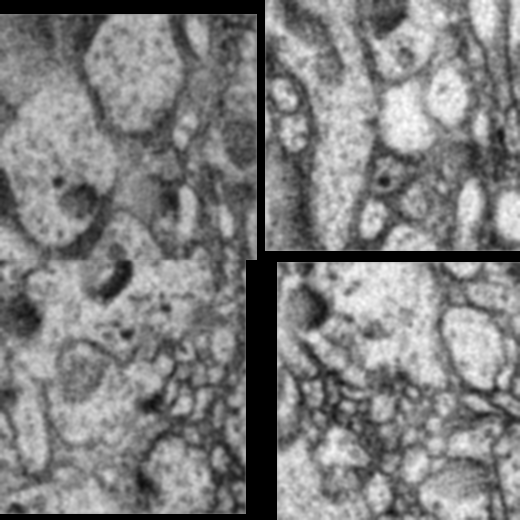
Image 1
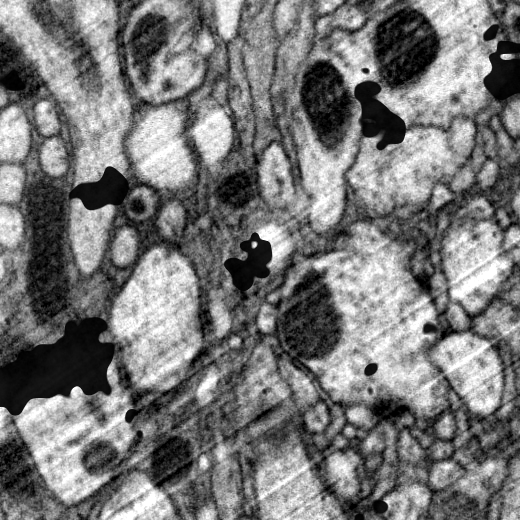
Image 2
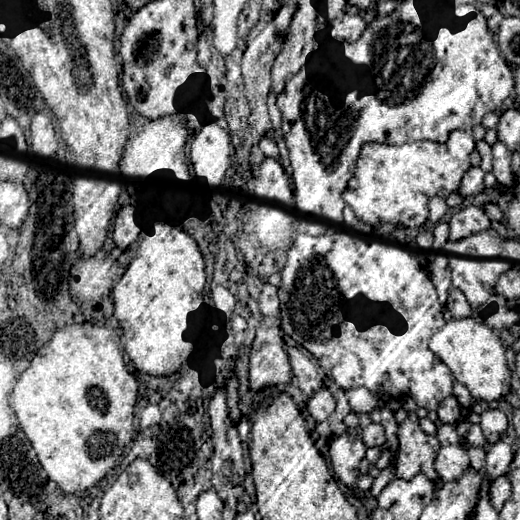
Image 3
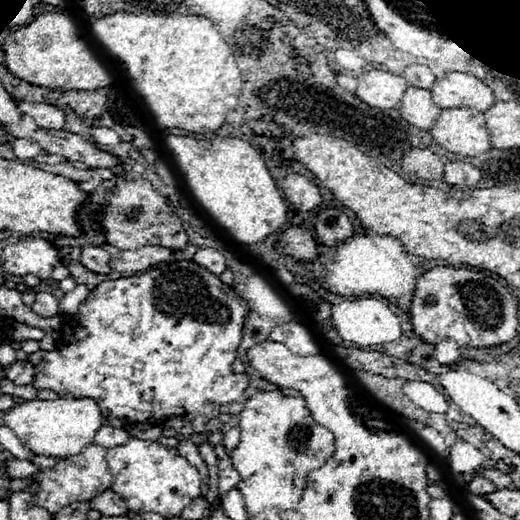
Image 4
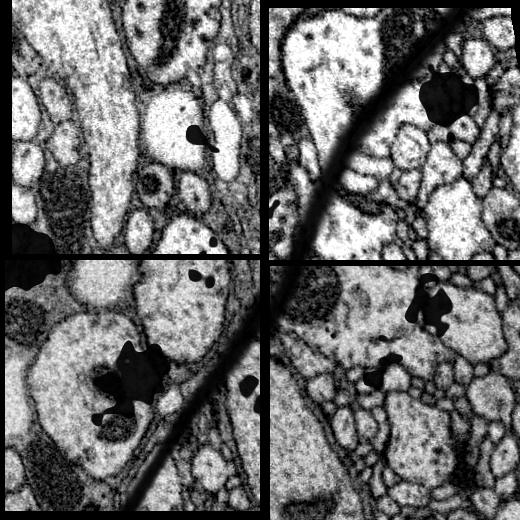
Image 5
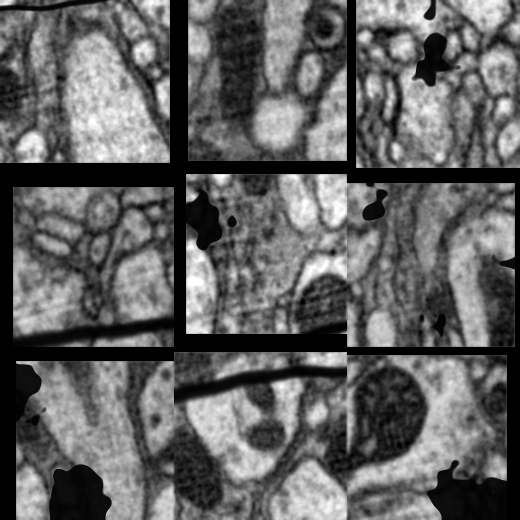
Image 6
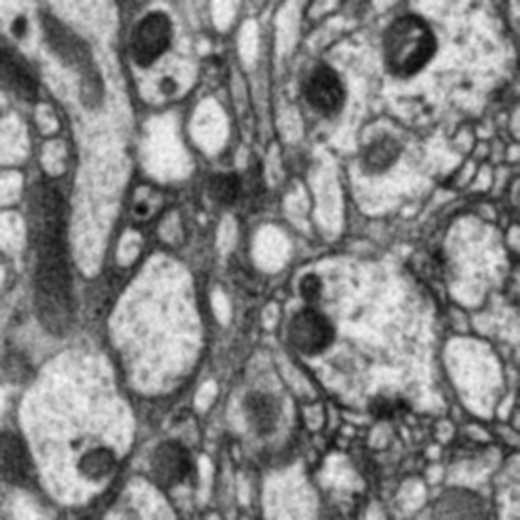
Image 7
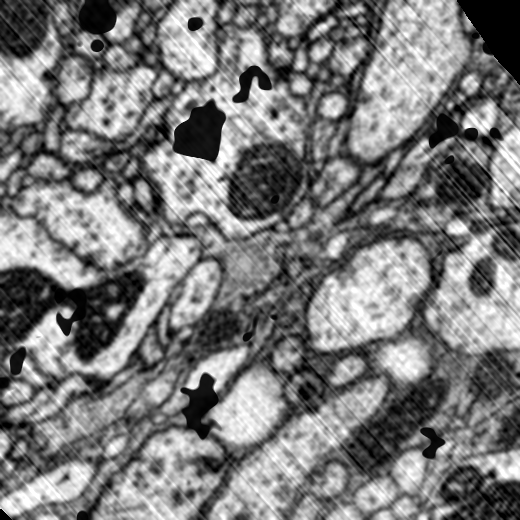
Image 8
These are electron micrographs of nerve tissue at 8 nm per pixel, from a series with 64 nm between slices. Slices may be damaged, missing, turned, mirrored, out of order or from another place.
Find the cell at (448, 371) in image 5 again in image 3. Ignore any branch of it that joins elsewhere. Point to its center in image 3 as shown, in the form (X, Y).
(450, 411)

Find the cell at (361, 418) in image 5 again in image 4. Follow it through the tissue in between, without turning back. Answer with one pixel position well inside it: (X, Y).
(45, 305)

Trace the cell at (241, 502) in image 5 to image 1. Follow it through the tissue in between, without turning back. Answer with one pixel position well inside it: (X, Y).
(230, 257)

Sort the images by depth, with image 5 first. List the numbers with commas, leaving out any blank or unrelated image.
5, 6, 8, 3, 2, 4, 7, 1

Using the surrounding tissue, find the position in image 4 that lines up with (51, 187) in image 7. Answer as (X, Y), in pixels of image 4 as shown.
(396, 147)

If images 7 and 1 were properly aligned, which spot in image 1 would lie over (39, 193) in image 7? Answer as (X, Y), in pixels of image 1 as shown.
(280, 168)

